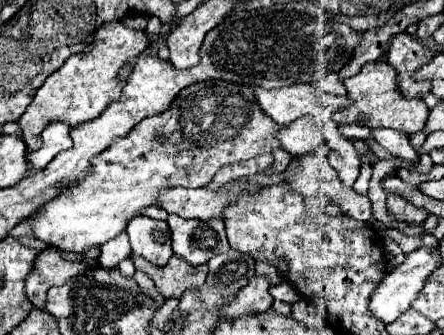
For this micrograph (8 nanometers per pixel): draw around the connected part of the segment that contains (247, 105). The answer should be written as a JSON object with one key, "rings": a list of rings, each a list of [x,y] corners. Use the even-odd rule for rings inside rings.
{"rings":[[[202,81],[194,83],[178,93],[170,111],[164,111],[156,117],[146,117],[138,127],[122,137],[114,139],[112,147],[102,151],[102,155],[94,157],[90,165],[90,175],[82,179],[78,185],[64,187],[52,203],[44,203],[32,217],[32,237],[58,247],[62,251],[84,253],[94,245],[104,245],[112,237],[116,237],[122,229],[126,229],[128,221],[148,205],[154,205],[160,191],[166,187],[204,187],[210,183],[214,173],[234,161],[252,159],[262,155],[262,127],[268,127],[264,139],[268,141],[272,135],[270,127],[278,126],[269,116],[264,114],[258,101],[254,99],[254,89],[246,85],[226,83],[226,81]]]}

